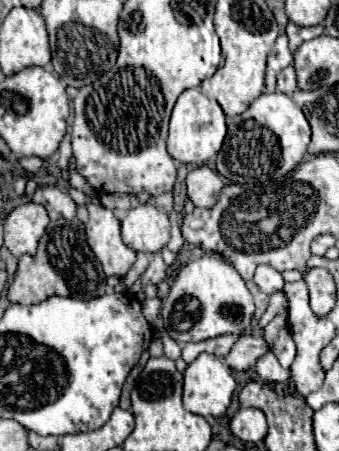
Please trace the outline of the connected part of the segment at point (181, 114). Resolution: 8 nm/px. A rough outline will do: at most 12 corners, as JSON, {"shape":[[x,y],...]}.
{"shape":[[182,92],[170,118],[170,156],[202,166],[220,152],[220,104]]}

